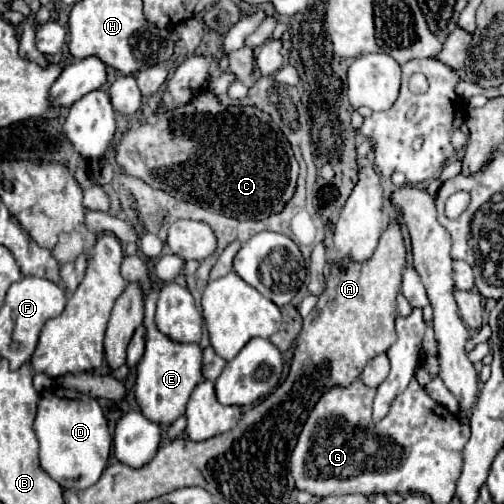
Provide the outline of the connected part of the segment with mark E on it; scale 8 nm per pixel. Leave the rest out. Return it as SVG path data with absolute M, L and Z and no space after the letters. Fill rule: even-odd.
M159 284L151 286L151 292L145 298L145 330L147 330L147 346L141 362L137 364L137 384L135 384L135 400L145 418L155 424L173 424L179 416L185 414L189 396L193 388L203 380L201 374L201 348L199 344L179 344L171 342L165 334L161 334L155 324L155 298L159 296Z

